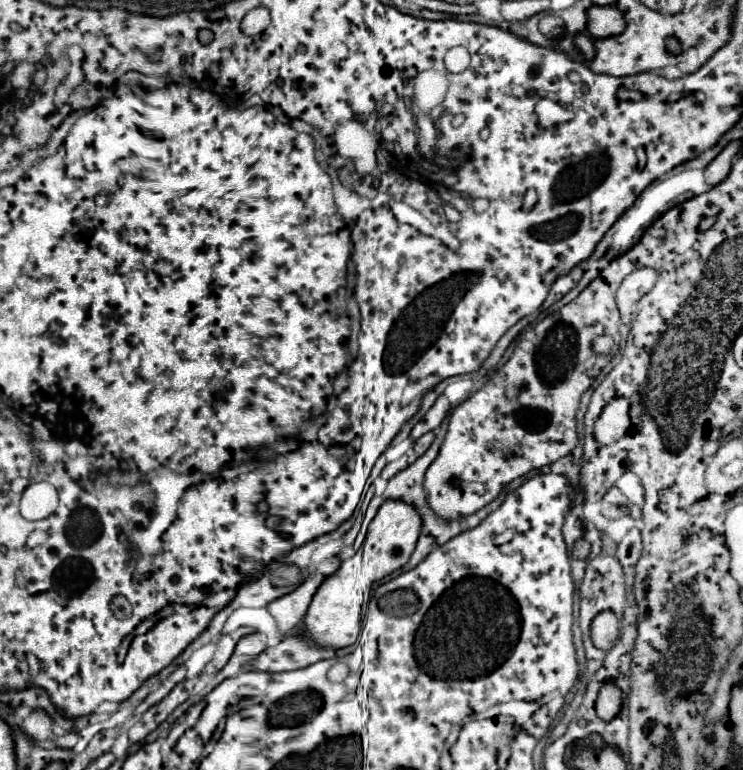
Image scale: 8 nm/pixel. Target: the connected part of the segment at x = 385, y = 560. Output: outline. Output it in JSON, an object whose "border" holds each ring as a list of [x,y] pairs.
{"border":[[[387,499],[369,523],[369,531],[361,549],[351,559],[345,559],[341,567],[319,585],[303,619],[305,633],[309,633],[309,637],[313,637],[317,645],[333,645],[333,649],[353,645],[361,629],[363,605],[369,601],[371,585],[375,583],[375,579],[391,575],[409,561],[415,551],[419,533],[421,515],[417,513],[417,509],[405,501]]]}

